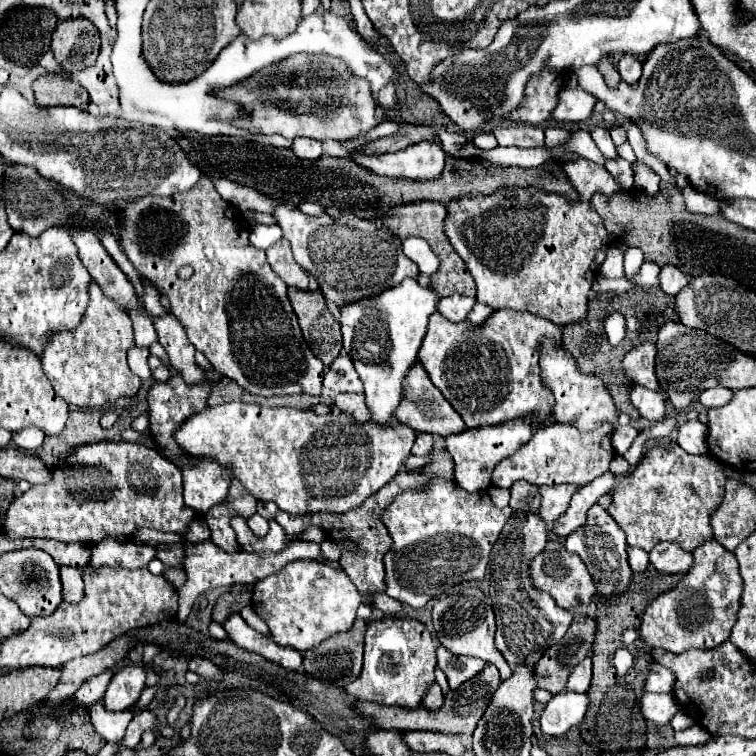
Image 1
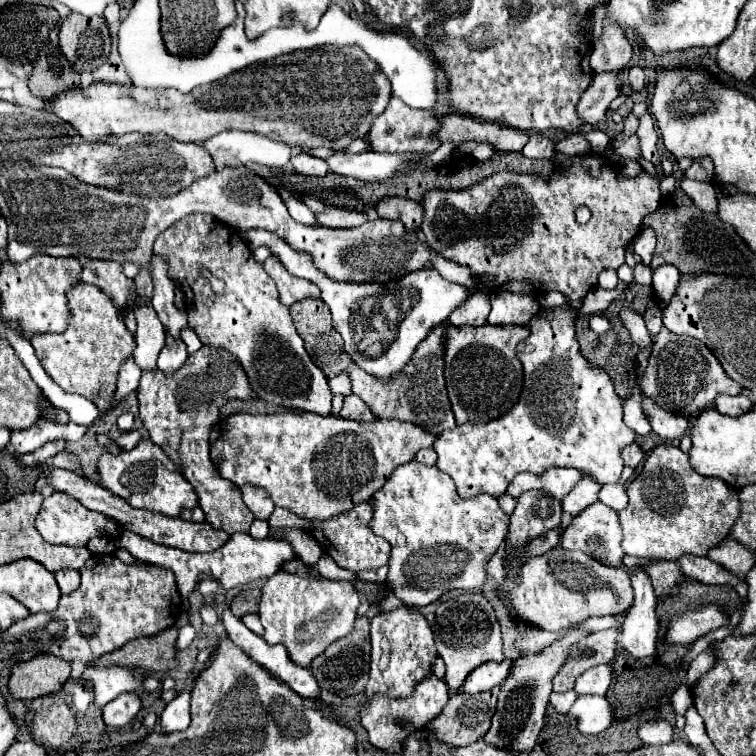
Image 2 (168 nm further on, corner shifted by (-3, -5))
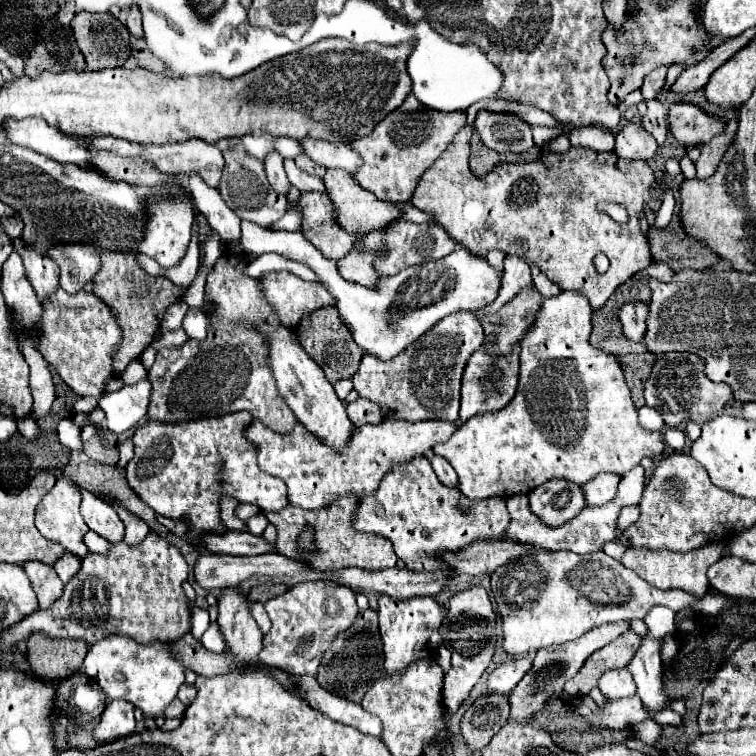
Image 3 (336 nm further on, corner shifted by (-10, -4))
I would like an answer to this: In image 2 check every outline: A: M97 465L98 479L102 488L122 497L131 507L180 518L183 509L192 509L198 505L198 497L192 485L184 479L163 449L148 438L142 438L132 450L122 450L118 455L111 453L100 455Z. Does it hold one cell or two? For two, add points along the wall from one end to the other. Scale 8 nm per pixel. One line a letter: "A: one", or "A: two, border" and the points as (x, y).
A: one

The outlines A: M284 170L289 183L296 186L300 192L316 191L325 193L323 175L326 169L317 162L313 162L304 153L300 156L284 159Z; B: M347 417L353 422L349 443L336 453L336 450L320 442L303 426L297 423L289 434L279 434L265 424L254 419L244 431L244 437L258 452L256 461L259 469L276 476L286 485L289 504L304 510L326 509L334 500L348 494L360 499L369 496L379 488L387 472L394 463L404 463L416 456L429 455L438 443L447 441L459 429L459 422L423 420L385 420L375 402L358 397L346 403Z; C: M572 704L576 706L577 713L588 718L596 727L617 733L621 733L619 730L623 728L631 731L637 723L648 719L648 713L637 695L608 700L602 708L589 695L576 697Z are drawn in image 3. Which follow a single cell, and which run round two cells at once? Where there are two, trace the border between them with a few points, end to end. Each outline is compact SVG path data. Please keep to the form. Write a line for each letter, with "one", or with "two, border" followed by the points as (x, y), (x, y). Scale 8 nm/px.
A: two, border (294, 159), (300, 169), (321, 178)
B: two, border (384, 419), (375, 424), (367, 423), (354, 427)
C: one

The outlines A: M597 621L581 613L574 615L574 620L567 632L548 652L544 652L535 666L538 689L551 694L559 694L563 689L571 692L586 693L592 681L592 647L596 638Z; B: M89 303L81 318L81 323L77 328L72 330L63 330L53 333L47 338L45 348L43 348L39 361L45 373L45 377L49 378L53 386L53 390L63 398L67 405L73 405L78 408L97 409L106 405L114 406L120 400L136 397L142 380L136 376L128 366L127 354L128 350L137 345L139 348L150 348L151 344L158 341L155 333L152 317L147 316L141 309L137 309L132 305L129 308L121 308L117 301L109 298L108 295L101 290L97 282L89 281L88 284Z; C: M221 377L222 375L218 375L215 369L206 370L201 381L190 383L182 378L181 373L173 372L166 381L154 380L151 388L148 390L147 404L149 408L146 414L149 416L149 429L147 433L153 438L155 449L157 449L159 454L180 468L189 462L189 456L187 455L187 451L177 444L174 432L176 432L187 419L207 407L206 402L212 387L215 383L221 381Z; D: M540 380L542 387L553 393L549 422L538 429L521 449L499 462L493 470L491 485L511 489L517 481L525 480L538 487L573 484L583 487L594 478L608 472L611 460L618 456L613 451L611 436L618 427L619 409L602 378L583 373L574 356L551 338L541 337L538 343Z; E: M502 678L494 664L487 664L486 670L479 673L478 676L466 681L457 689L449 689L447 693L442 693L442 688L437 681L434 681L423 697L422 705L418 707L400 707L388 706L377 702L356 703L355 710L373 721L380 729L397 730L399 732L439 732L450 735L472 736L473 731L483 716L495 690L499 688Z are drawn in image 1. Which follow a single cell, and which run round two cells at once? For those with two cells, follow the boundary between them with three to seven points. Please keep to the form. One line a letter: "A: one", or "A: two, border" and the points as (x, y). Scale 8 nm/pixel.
A: two, border (591, 657), (585, 657), (568, 674), (566, 688)
B: two, border (126, 309), (125, 311), (131, 321), (133, 338), (136, 344)
C: one
D: two, border (549, 420), (571, 424), (582, 432), (598, 428), (604, 423), (612, 429)
E: two, border (444, 693), (443, 701), (436, 710), (429, 710), (424, 705), (421, 705)

